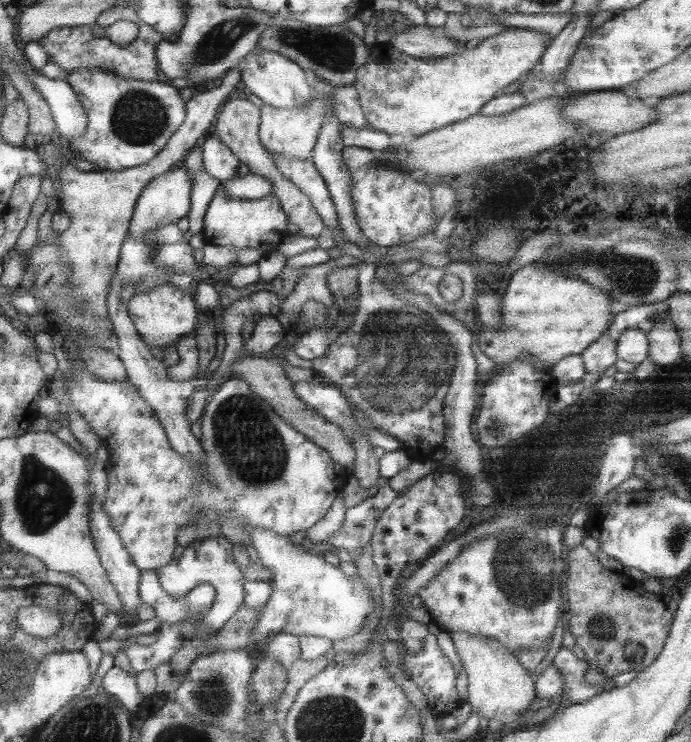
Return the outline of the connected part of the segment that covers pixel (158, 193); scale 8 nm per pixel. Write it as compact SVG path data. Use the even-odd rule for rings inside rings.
M181 165L174 170L158 176L152 184L149 184L144 190L142 198L136 207L136 214L132 221L131 234L134 236L144 236L148 234L152 228L160 228L160 226L168 226L168 224L176 224L185 216L189 216L192 211L194 194L194 179L190 178L190 174L185 165Z

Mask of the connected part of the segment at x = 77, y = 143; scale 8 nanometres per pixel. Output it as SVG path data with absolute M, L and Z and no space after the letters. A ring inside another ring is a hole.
M84 68L66 79L73 84L90 116L86 133L70 140L70 144L97 170L123 171L150 163L187 122L188 103L172 84L117 76L106 68Z

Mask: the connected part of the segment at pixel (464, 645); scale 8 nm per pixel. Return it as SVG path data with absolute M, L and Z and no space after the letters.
M454 632L451 638L467 676L468 699L465 710L495 720L497 725L502 726L514 722L522 712L538 703L532 672L524 668L518 657L504 644L492 638L472 636L468 632Z

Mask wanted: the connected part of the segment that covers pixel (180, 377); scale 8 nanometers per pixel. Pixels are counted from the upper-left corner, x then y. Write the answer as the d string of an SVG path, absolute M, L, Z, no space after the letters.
M194 334L183 337L176 345L181 356L181 361L180 364L176 364L176 366L172 366L172 368L169 369L170 376L183 384L186 381L199 378L201 376L200 343L198 343Z

